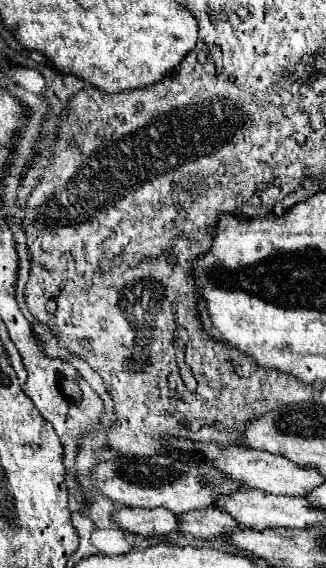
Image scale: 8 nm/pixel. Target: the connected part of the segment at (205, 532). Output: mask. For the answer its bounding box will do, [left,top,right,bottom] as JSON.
[178,509,238,539]

